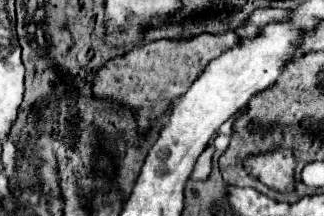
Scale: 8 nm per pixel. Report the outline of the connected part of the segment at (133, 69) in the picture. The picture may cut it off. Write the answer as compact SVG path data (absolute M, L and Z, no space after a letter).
M224 32L224 36L200 34L190 40L156 40L146 44L144 48L138 46L126 56L118 56L108 60L94 78L94 94L108 96L118 104L134 108L138 114L140 132L146 132L150 120L158 118L162 112L170 108L170 102L180 98L200 76L206 64L236 44L238 36L234 32Z

